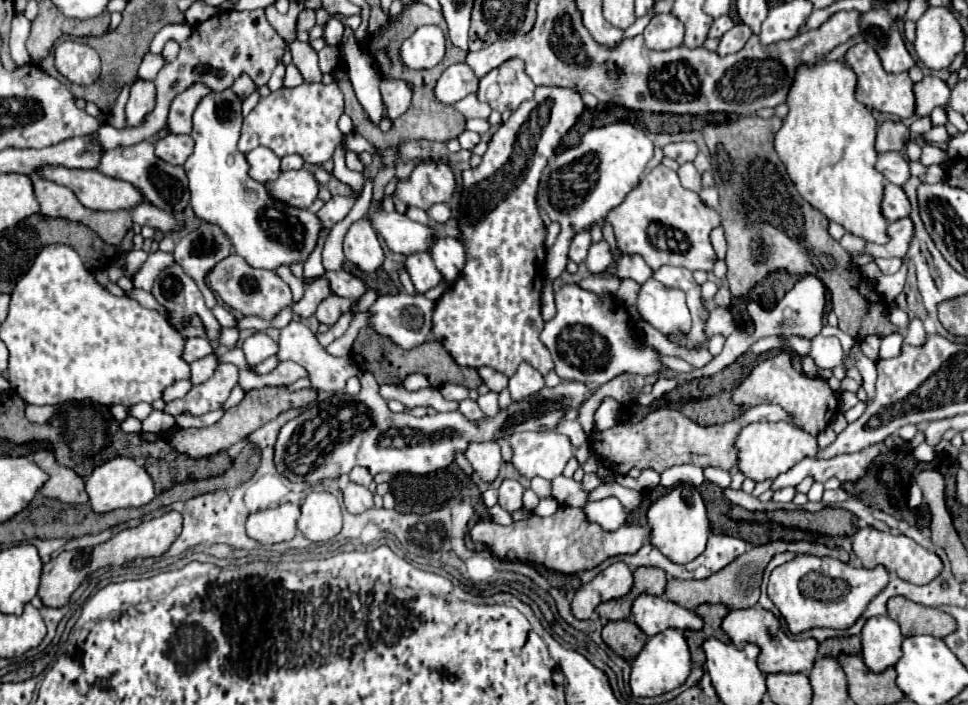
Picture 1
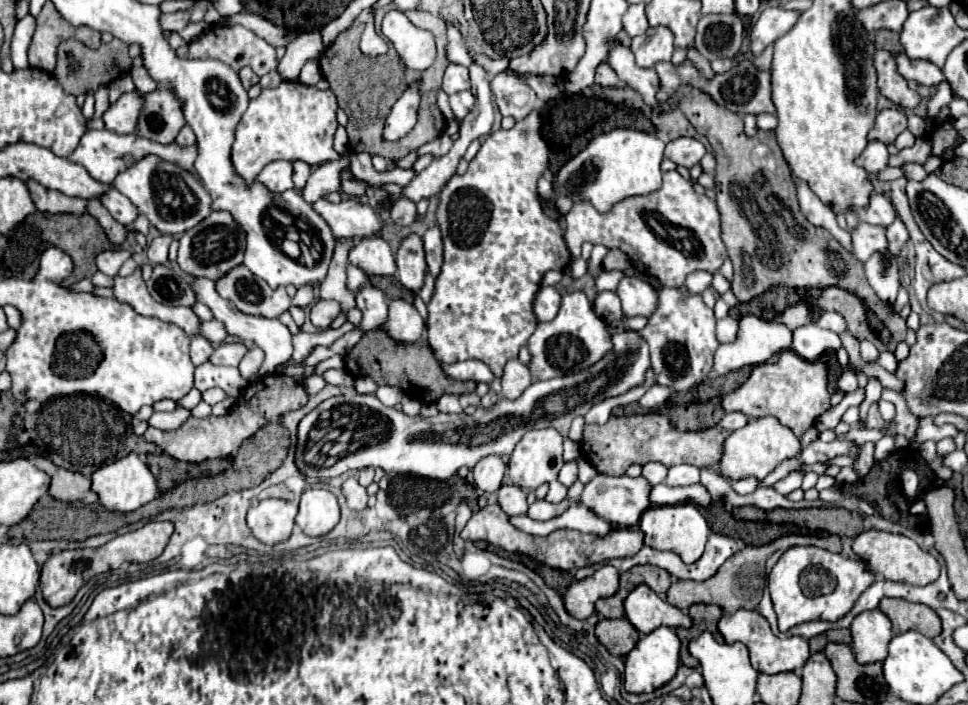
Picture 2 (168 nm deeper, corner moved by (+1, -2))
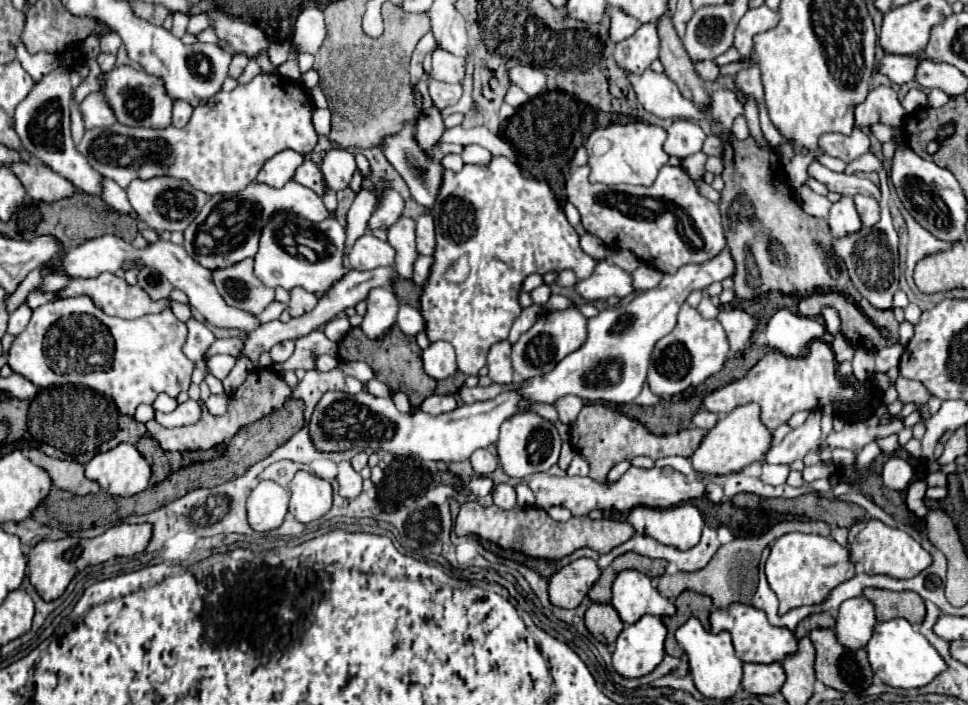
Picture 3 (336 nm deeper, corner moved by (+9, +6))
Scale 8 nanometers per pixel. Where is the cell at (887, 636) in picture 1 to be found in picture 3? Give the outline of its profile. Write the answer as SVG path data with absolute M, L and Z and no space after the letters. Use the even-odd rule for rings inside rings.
M860 596L850 598L840 606L838 618L836 618L836 638L846 646L848 650L860 650L864 648L874 632L876 626L876 614L874 604Z

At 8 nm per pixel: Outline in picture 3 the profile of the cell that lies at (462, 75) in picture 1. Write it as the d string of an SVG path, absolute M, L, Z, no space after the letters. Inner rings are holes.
M442 48L432 52L432 78L440 82L458 84L464 78L464 58L458 58Z

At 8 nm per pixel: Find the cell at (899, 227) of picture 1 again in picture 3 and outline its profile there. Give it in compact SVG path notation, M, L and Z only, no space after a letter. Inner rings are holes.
M842 196L836 204L832 204L828 224L830 224L834 238L844 238L844 236L850 236L862 230L862 220L850 196Z

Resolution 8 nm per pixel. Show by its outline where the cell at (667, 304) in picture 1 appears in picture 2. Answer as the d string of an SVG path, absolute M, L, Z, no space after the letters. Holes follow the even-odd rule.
M624 276L618 282L616 290L618 298L622 300L622 312L624 316L650 316L656 310L658 304L658 292L654 286L640 278L628 278Z

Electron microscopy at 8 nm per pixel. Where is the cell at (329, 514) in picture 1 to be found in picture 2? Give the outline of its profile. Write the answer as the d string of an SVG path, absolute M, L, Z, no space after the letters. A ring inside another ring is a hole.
M310 488L302 494L296 524L308 536L328 534L340 520L340 506L336 496L326 488Z

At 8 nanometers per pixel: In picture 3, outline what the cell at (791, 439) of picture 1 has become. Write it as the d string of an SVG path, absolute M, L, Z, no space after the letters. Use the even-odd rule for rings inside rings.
M758 404L738 406L738 410L732 410L730 414L720 418L712 430L708 430L700 448L692 454L692 466L694 470L704 474L716 474L716 476L732 474L752 462L762 460L766 450L770 450L770 446L772 446L772 432L760 420L760 406Z

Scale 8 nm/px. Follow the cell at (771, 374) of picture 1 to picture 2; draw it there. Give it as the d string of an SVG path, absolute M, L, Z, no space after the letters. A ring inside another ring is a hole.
M784 350L780 352L778 362L758 364L738 390L722 398L722 408L724 412L742 412L750 418L776 416L782 426L790 428L796 436L802 436L808 428L814 426L814 420L830 408L828 362L830 354L824 354L818 358L818 362L806 362L792 350Z

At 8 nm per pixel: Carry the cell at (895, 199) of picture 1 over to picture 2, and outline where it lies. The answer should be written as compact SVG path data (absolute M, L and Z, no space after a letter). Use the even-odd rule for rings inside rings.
M872 194L868 204L856 210L858 218L866 224L874 224L874 226L890 226L894 222L894 206L890 202L888 196L882 194Z

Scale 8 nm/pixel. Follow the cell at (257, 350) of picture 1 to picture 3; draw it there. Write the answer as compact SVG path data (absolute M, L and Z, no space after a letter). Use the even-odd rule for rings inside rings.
M218 354L218 356L212 356L208 362L206 362L206 368L218 378L218 380L224 380L228 376L228 372L236 366L238 362L238 356L228 356L228 354Z

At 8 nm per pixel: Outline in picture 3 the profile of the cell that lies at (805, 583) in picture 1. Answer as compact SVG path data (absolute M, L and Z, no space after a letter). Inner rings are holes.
M792 532L774 540L770 556L766 560L766 578L772 592L780 600L778 614L786 614L792 608L822 604L828 594L842 582L854 578L854 562L850 560L848 548L840 546L832 538Z

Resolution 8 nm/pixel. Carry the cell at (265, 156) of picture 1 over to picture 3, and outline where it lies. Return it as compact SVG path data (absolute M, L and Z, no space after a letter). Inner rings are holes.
M284 150L266 160L266 164L260 168L256 182L272 186L272 188L282 188L288 180L292 180L294 170L302 164L304 156L294 154L294 150Z

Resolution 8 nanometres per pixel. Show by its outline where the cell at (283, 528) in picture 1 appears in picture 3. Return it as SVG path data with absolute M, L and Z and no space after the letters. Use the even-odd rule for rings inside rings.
M270 480L260 482L246 502L248 524L252 526L252 530L268 532L278 528L288 512L288 500L290 492L286 488Z

